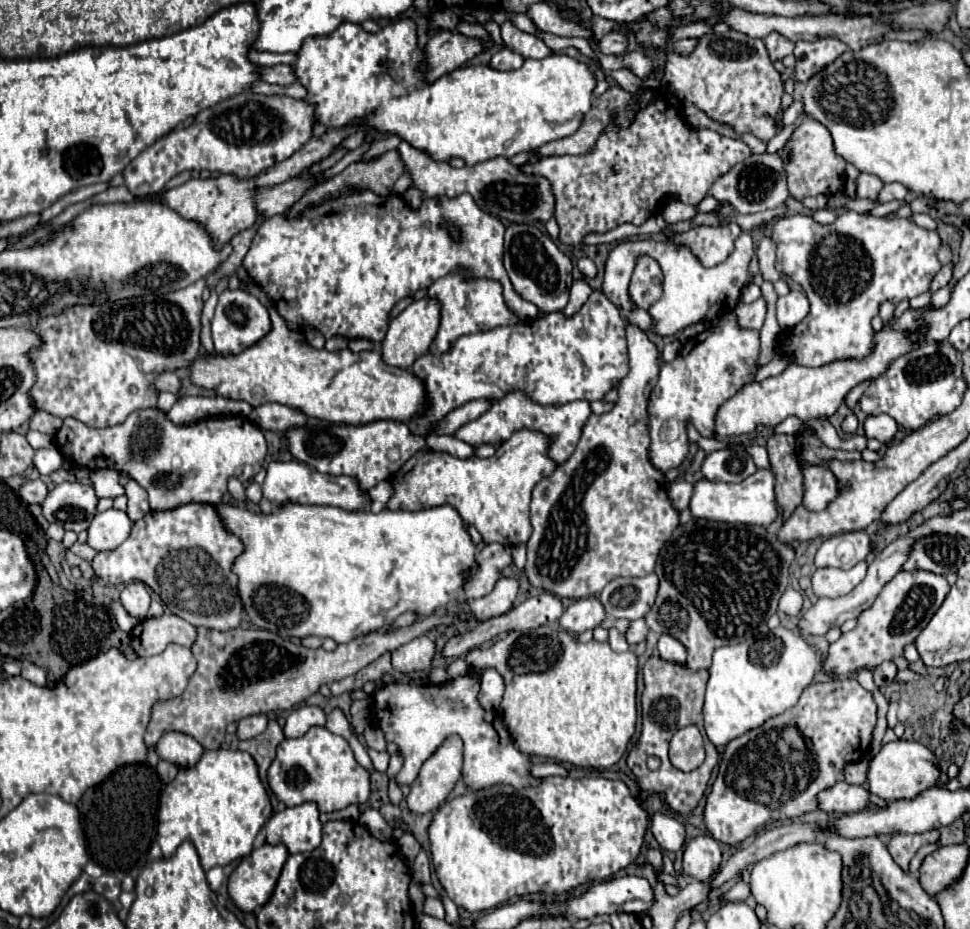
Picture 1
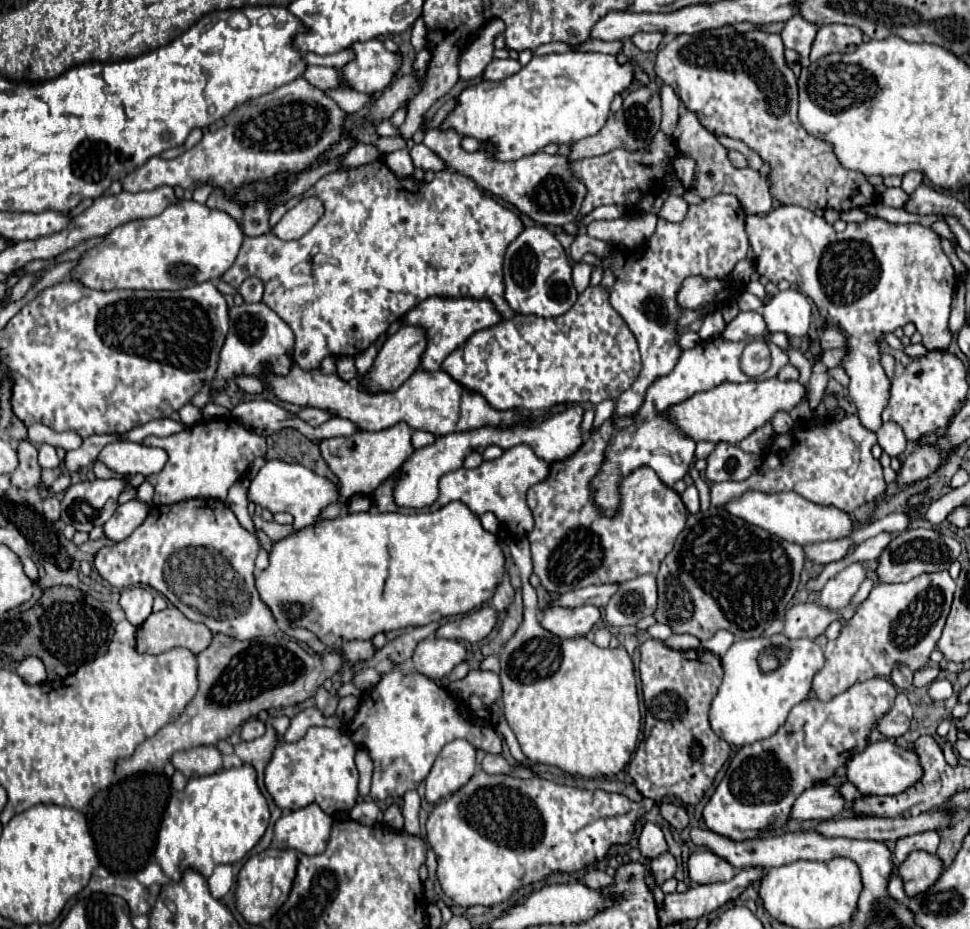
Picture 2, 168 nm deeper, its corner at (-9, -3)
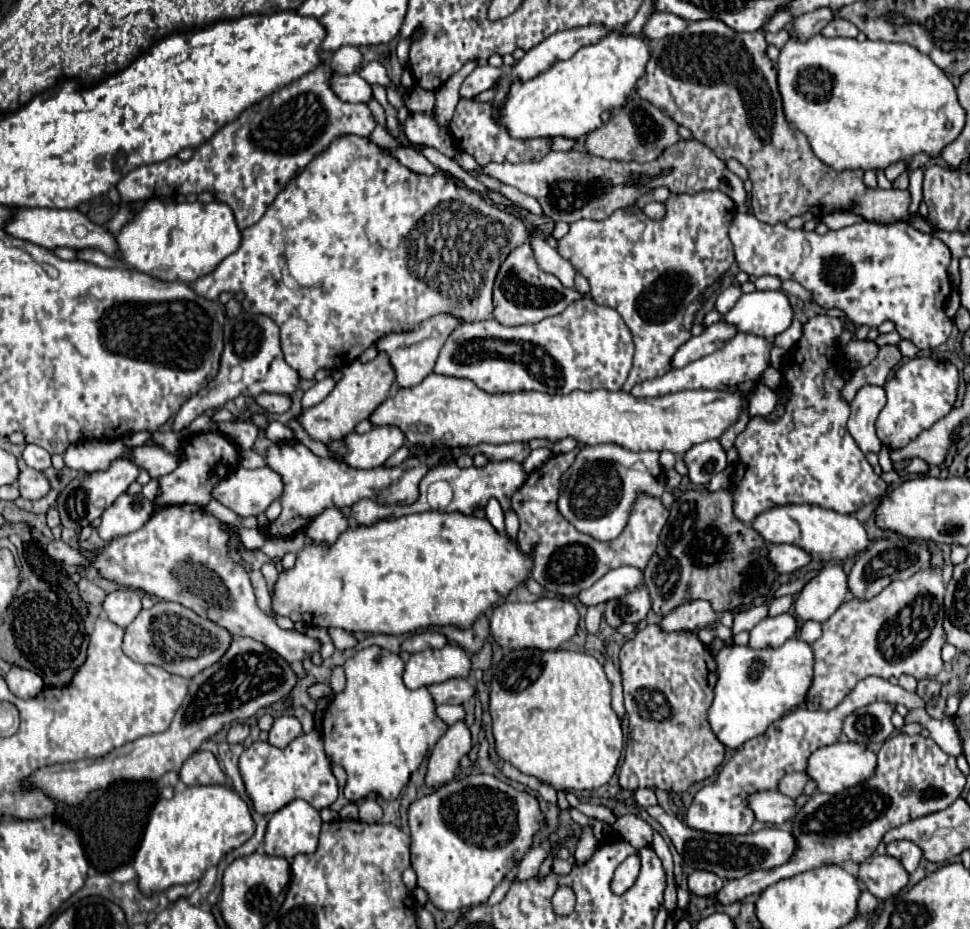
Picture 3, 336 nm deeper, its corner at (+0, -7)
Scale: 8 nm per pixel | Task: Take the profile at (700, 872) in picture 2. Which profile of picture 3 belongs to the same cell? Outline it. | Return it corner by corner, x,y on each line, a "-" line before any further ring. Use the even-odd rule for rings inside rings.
694,870
688,876
688,888
696,896
712,896
714,892
718,892
718,888
722,888
722,884
724,882
720,876
706,870

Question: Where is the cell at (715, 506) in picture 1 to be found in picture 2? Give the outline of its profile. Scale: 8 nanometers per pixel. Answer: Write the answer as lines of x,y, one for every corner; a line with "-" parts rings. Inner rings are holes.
745,492
739,500
733,500
725,506
733,516
743,518
745,522
759,526
773,536
779,536
783,540
791,540
795,544
813,544
821,540
839,540
847,538
855,528
851,522
851,516
835,506
823,506
815,504
811,500
805,500
797,492
777,492
777,494
763,494
763,492

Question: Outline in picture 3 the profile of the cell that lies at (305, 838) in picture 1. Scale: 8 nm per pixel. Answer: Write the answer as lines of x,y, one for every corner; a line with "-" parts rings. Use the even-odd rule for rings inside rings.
294,800
272,818
264,836
268,856
284,856
288,862
296,854
312,854
320,836
320,814
306,800

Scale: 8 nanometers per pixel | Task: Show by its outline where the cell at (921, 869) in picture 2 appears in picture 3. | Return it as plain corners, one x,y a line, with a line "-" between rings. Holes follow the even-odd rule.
874,856
870,862
860,864
858,878
864,880
866,888
878,900
886,900
906,888
910,874
906,872
900,860
892,856

